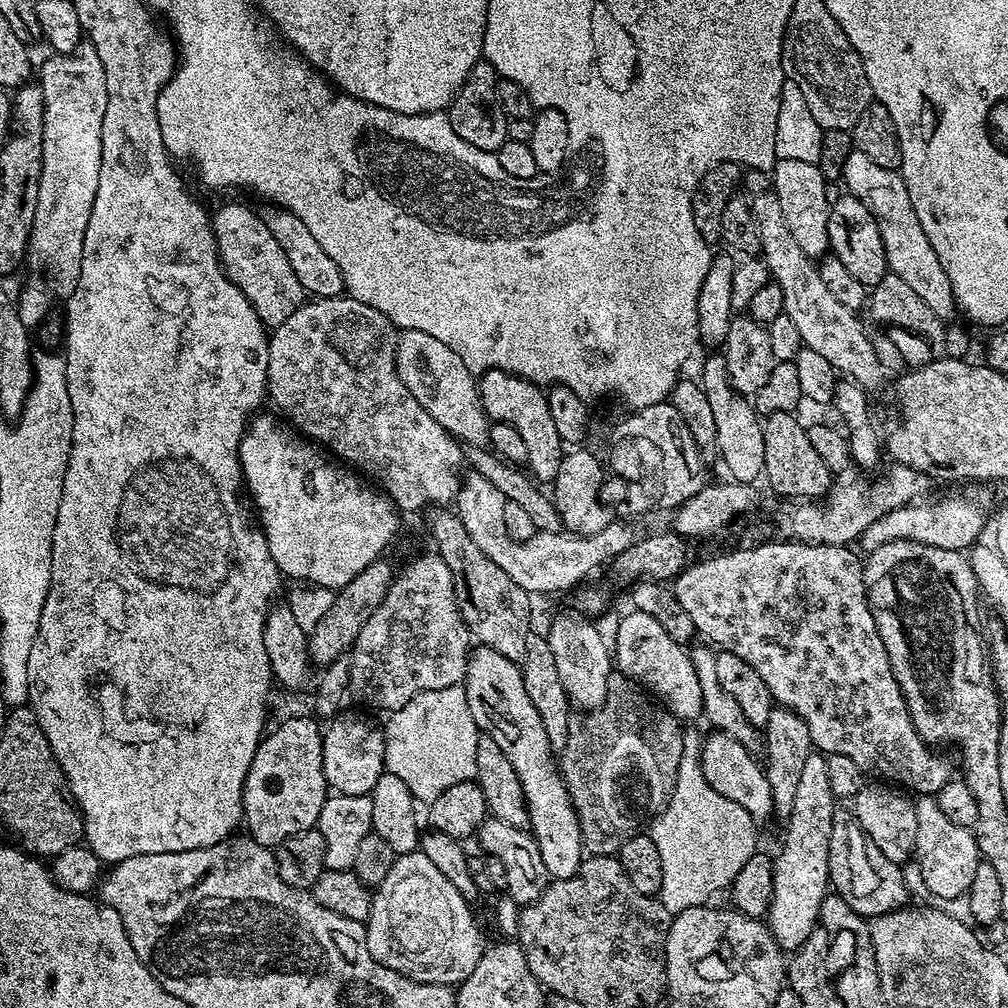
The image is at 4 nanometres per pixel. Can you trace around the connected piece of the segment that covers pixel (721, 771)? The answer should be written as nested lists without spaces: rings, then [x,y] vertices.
[[[715,730],[709,733],[708,737],[703,737],[700,745],[700,769],[706,782],[710,782],[710,786],[714,786],[714,790],[722,794],[722,798],[738,802],[738,806],[749,812],[757,825],[764,826],[768,819],[773,819],[774,798],[770,794],[770,782],[766,778],[761,761],[759,764],[757,757],[748,752],[740,742],[730,738],[730,734]]]

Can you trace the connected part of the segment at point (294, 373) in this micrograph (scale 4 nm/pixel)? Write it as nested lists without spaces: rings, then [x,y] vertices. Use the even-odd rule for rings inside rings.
[[[347,294],[309,299],[298,310],[294,310],[294,314],[290,314],[290,318],[286,318],[286,322],[282,322],[282,326],[271,329],[268,338],[268,396],[281,408],[279,411],[286,417],[287,423],[303,433],[309,441],[323,446],[333,457],[341,456],[341,458],[336,458],[343,461],[345,465],[359,470],[369,481],[375,482],[379,491],[383,492],[401,513],[407,514],[407,512],[416,512],[419,508],[424,510],[429,506],[451,505],[457,497],[457,492],[461,489],[460,466],[462,467],[465,463],[465,457],[464,449],[456,438],[442,426],[438,426],[438,422],[434,422],[434,418],[430,418],[430,414],[426,414],[426,410],[422,410],[422,406],[418,406],[418,398],[414,398],[414,394],[410,394],[410,390],[406,390],[402,378],[398,378],[397,347],[398,329],[396,325],[390,318],[386,318],[386,314],[382,314],[374,306],[366,306],[366,302],[358,302]]]

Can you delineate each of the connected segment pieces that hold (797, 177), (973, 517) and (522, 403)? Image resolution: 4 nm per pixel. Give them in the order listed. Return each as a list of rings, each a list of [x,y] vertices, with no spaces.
[[[795,159],[776,161],[772,169],[772,188],[778,194],[778,206],[782,206],[782,218],[786,218],[786,226],[790,226],[790,235],[798,242],[798,247],[813,258],[820,258],[829,251],[828,246],[828,209],[826,202],[826,188],[829,181],[825,180],[819,163],[798,162]]]
[[[944,496],[941,500],[931,500],[895,508],[870,522],[858,541],[859,547],[864,547],[863,551],[870,553],[878,550],[878,546],[886,546],[888,542],[909,540],[922,542],[926,546],[942,546],[942,550],[964,552],[981,539],[984,512],[978,501],[971,500],[968,496]]]
[[[497,368],[479,373],[478,387],[480,401],[489,421],[514,426],[514,430],[518,430],[518,435],[523,438],[528,459],[527,471],[537,481],[551,482],[558,474],[558,466],[562,466],[566,445],[562,438],[558,438],[558,430],[554,427],[554,417],[550,415],[545,389],[541,385],[531,384],[518,374],[510,374]]]

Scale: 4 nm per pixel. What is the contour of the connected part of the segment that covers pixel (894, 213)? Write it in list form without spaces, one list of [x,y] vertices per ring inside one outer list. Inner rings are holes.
[[[854,150],[846,158],[842,184],[847,195],[858,198],[874,214],[878,234],[882,234],[882,246],[886,246],[889,273],[902,278],[940,320],[952,322],[958,316],[954,290],[950,278],[946,278],[946,270],[942,270],[942,262],[938,262],[938,254],[934,254],[934,246],[930,246],[930,238],[926,238],[926,230],[922,230],[922,222],[918,222],[918,214],[914,214],[903,175],[897,170],[886,170],[886,166],[877,166],[868,155]]]

